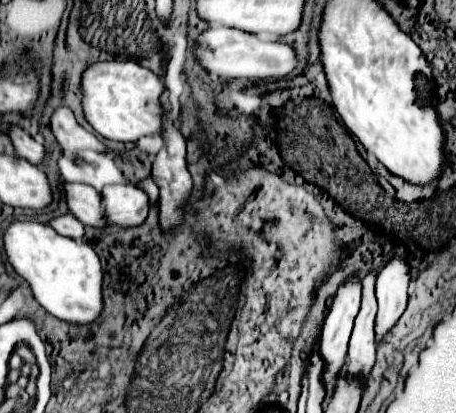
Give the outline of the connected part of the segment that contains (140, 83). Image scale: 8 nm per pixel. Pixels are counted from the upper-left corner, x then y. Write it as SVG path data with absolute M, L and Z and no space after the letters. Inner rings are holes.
M99 62L83 74L83 110L89 124L107 140L139 142L145 136L163 136L163 116L167 114L161 96L167 86L161 76L137 62Z

